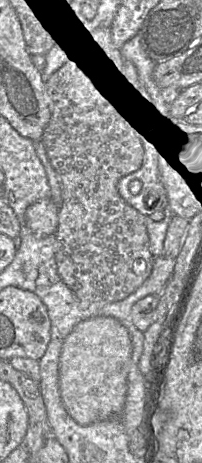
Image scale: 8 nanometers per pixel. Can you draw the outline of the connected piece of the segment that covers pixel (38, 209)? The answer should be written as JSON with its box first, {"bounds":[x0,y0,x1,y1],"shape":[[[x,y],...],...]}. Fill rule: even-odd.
{"bounds":[25,198,59,237],"shape":[[[45,198],[29,205],[25,211],[25,221],[37,237],[55,234],[58,227],[59,206],[51,198]]]}

